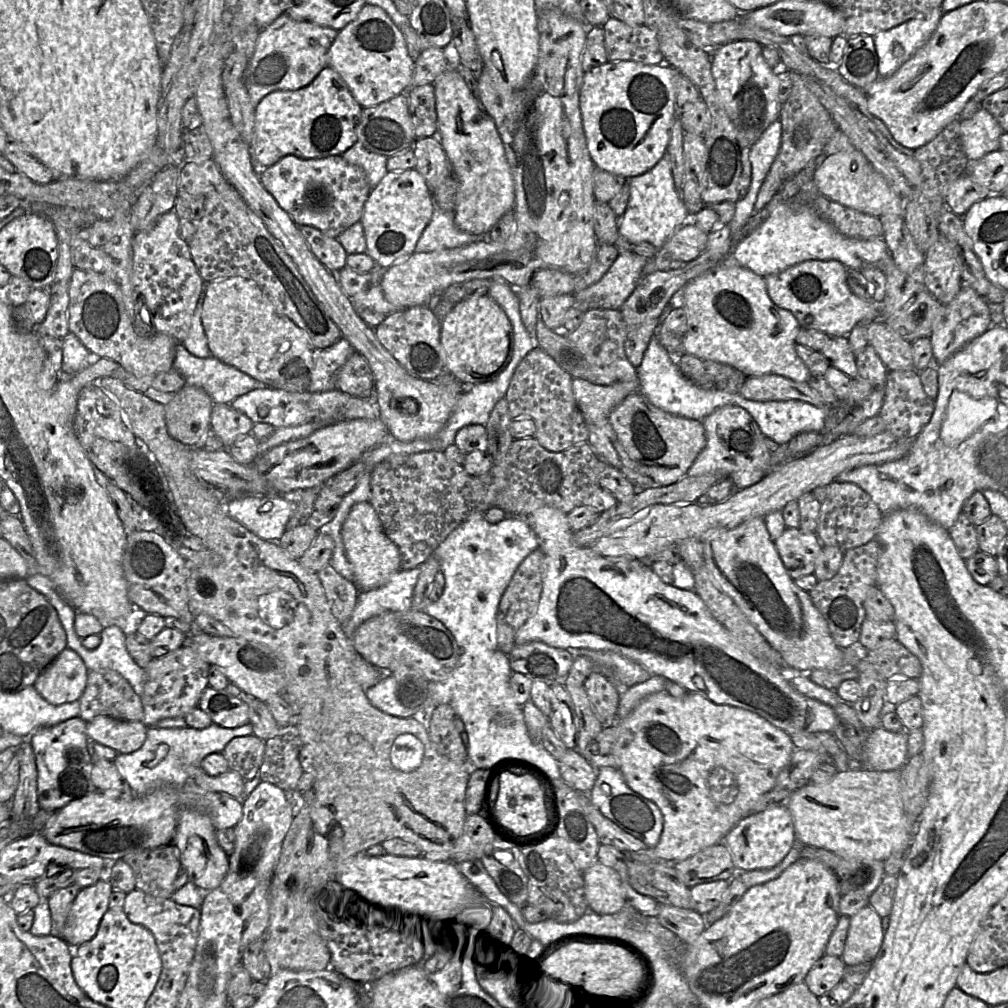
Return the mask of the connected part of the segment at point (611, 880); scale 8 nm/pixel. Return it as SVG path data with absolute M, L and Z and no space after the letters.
M599 861L583 872L589 909L600 915L619 912L626 905L626 894L619 874Z

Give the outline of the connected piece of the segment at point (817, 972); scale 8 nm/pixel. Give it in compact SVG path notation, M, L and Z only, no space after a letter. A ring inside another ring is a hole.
M824 954L809 970L803 981L819 998L842 981L845 966L841 957Z

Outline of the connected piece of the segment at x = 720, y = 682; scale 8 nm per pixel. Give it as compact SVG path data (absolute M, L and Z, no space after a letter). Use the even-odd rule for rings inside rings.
M543 506L525 517L538 538L545 556L543 587L534 614L516 633L515 645L540 641L562 649L613 651L715 704L751 711L788 735L799 731L834 732L838 719L834 709L798 692L781 669L751 655L709 612L694 590L663 582L650 565L626 556L603 557L591 547L573 544L573 530L559 509Z

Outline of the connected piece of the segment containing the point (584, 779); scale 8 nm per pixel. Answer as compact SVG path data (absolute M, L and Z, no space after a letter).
M567 750L558 760L561 780L575 790L589 793L597 779L598 769L576 750Z

